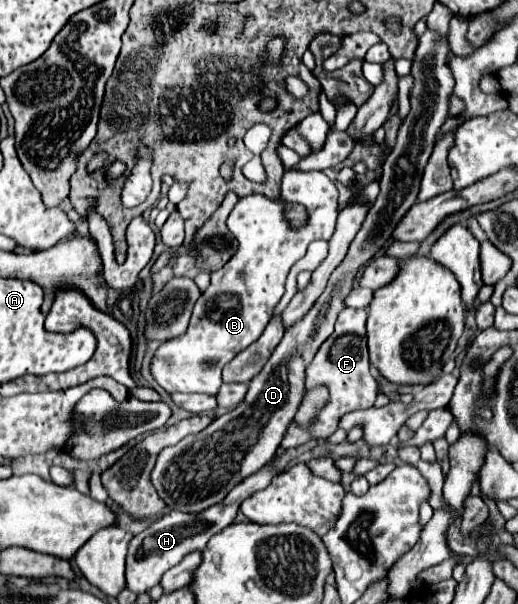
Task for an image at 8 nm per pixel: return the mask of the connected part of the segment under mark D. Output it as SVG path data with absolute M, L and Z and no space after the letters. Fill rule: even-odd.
M427 30L419 38L413 58L413 68L411 68L413 88L409 94L411 110L401 122L397 142L383 164L381 192L375 204L369 208L369 214L361 230L357 232L355 240L351 242L347 256L331 274L329 284L325 292L317 298L315 306L301 320L297 320L293 326L287 328L271 360L265 364L261 374L257 374L251 380L247 398L235 410L219 416L215 422L211 422L211 426L207 426L199 434L193 434L191 438L183 438L183 442L175 446L167 446L159 454L151 474L151 482L157 488L159 496L165 500L167 508L199 514L219 504L245 476L257 472L275 456L283 440L283 434L293 422L295 410L303 400L305 370L313 362L321 344L333 334L337 316L345 308L347 294L353 290L367 262L379 250L385 250L385 246L391 242L395 228L407 214L407 210L417 202L423 168L429 162L441 126L449 118L449 96L455 86L449 60L451 60L449 40L445 36L435 34L435 30Z

